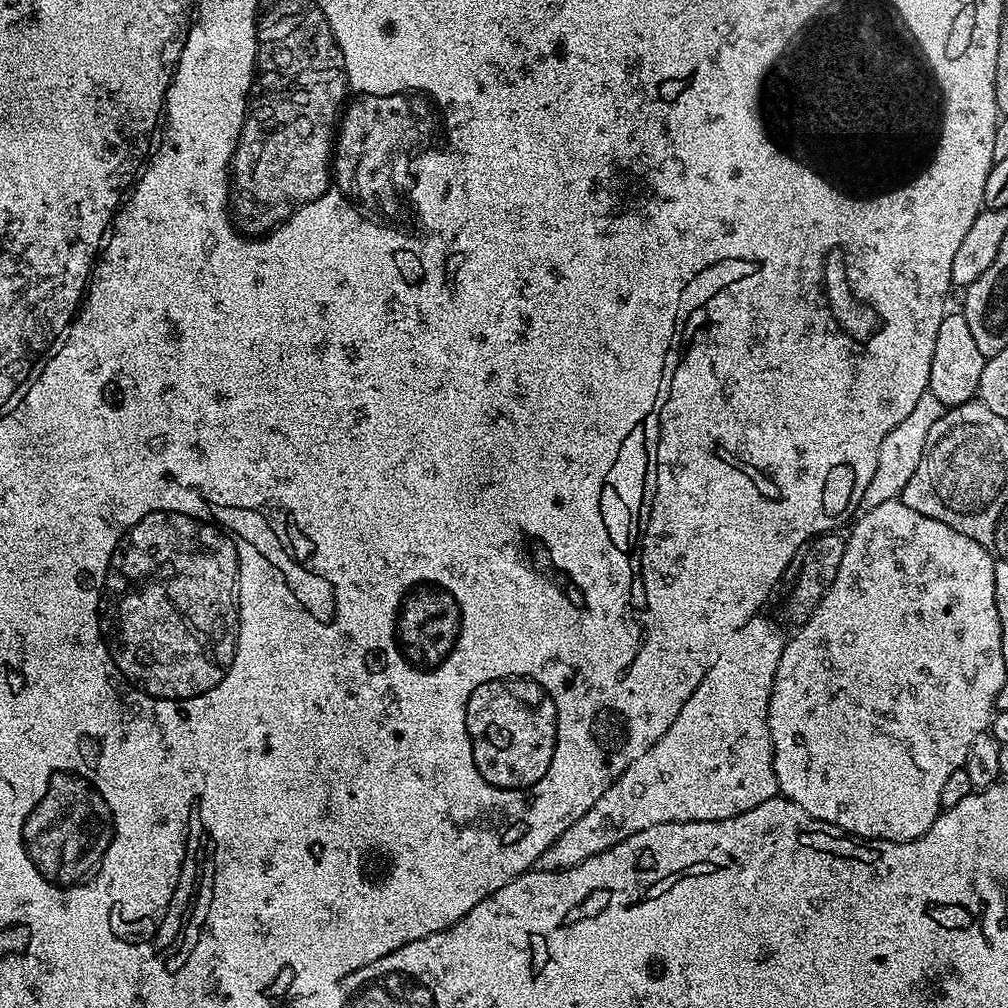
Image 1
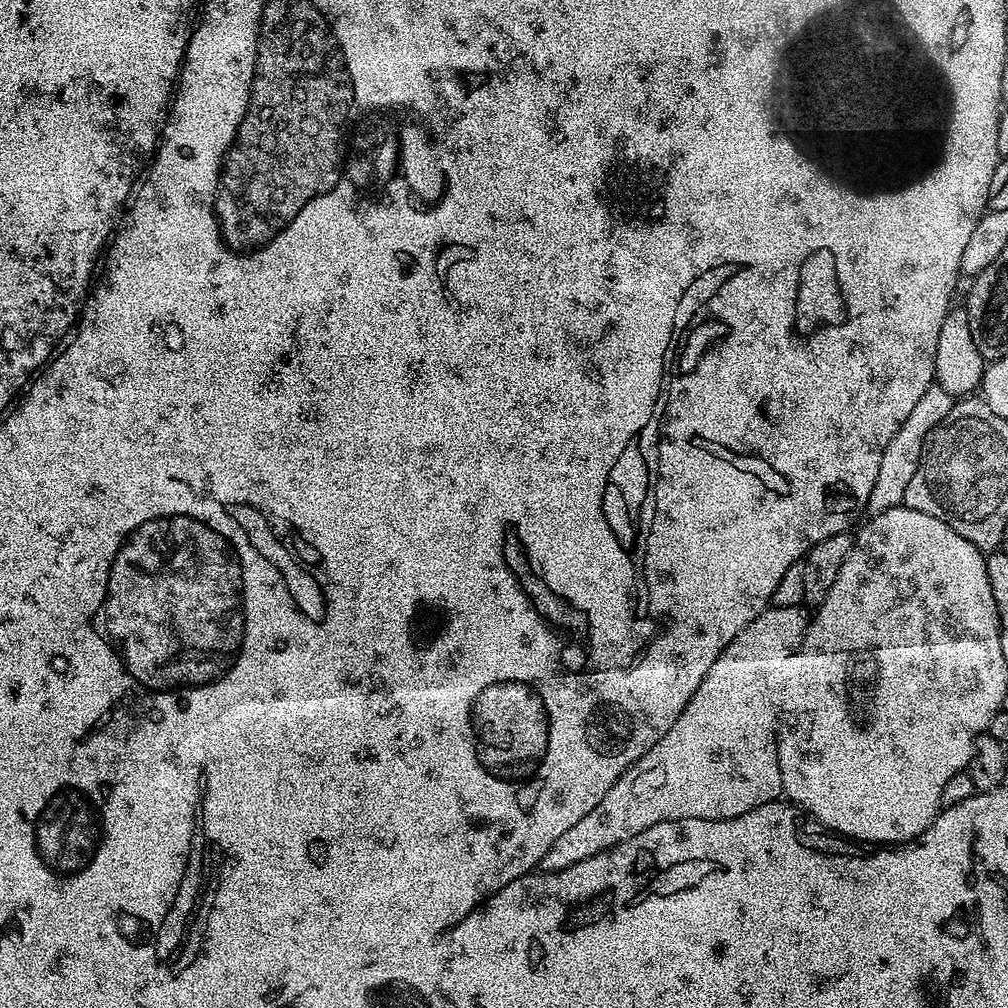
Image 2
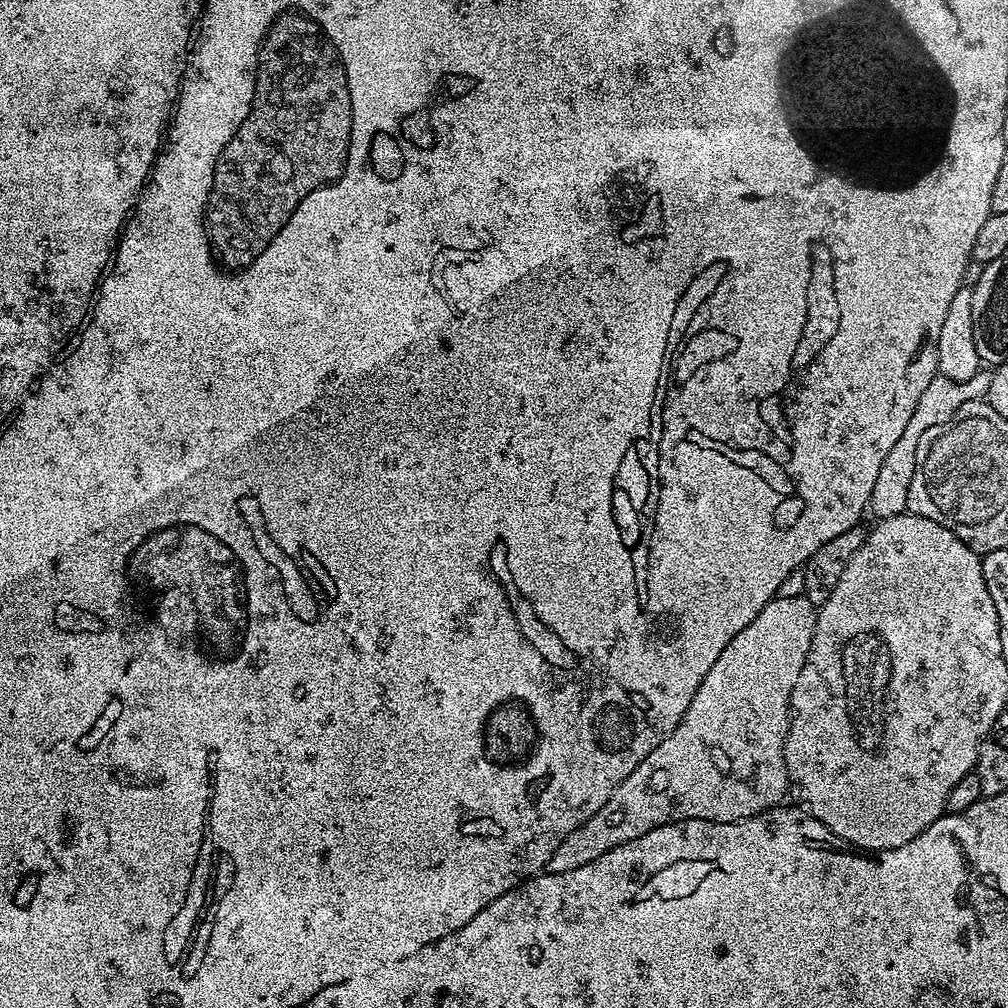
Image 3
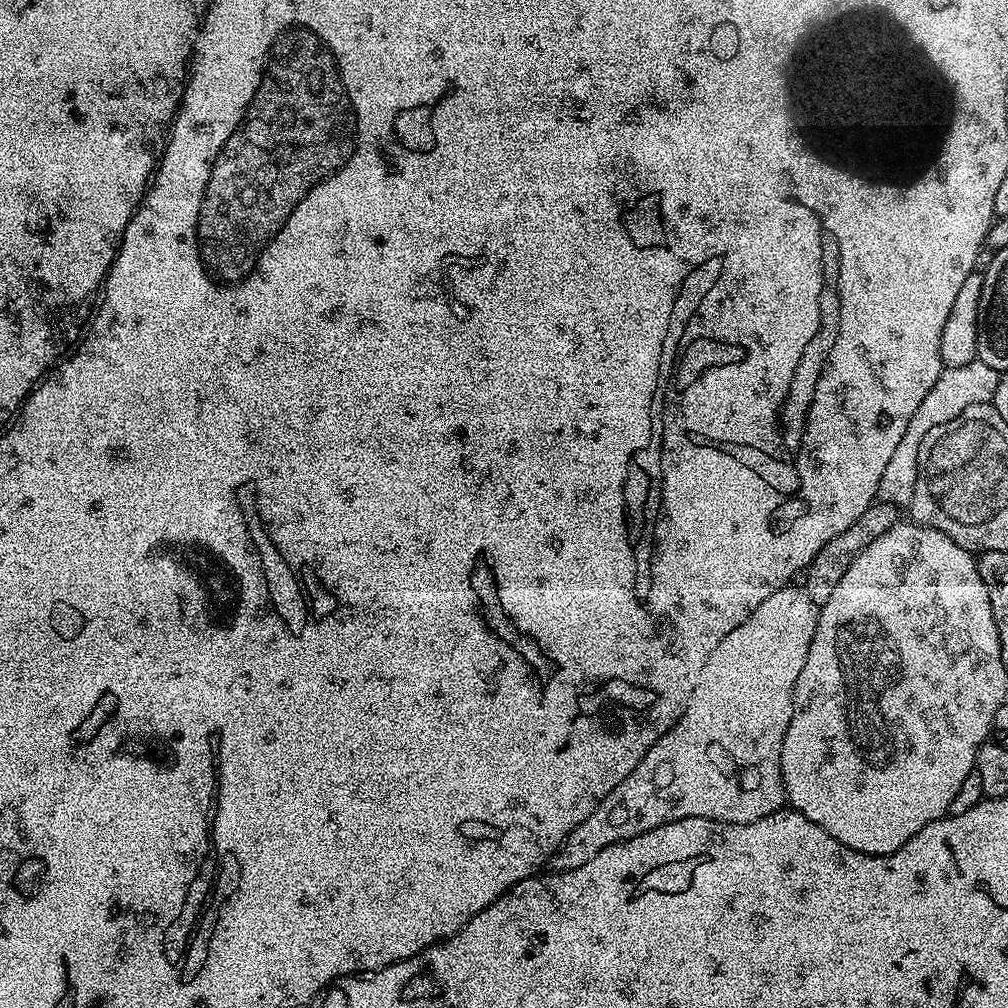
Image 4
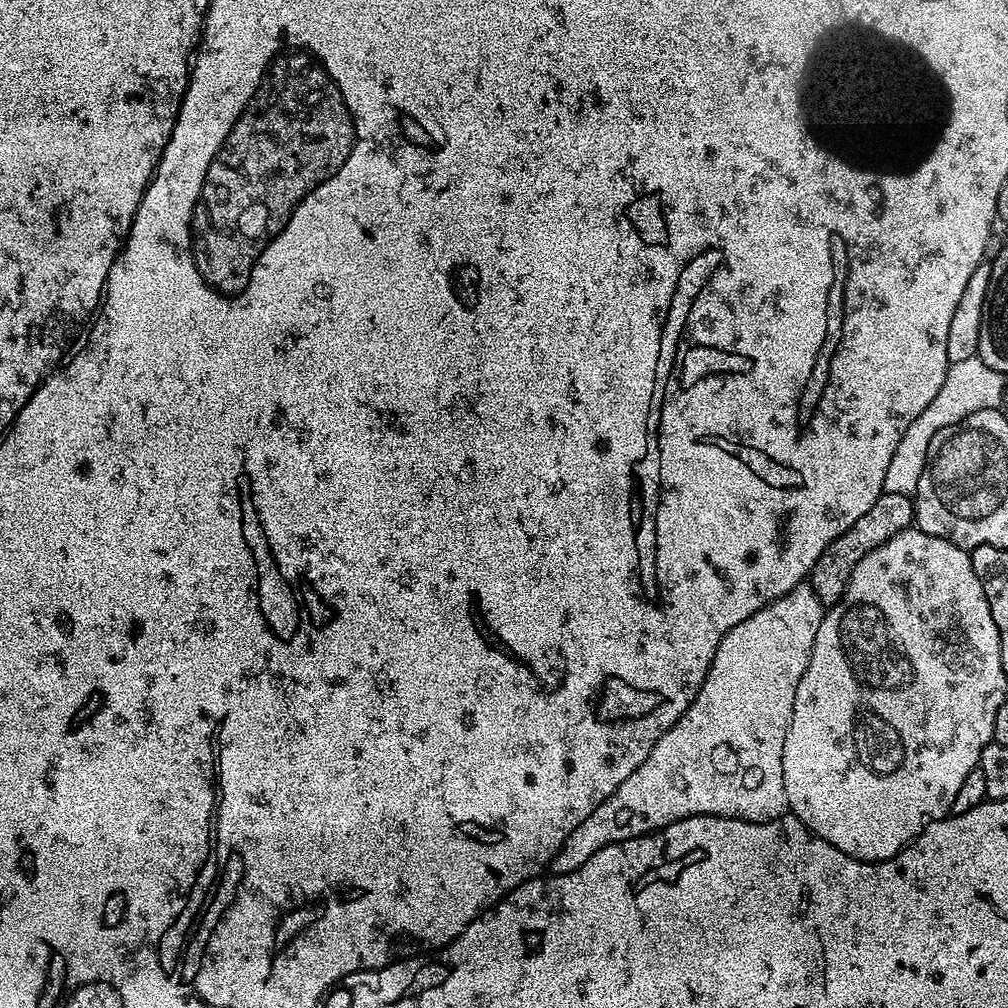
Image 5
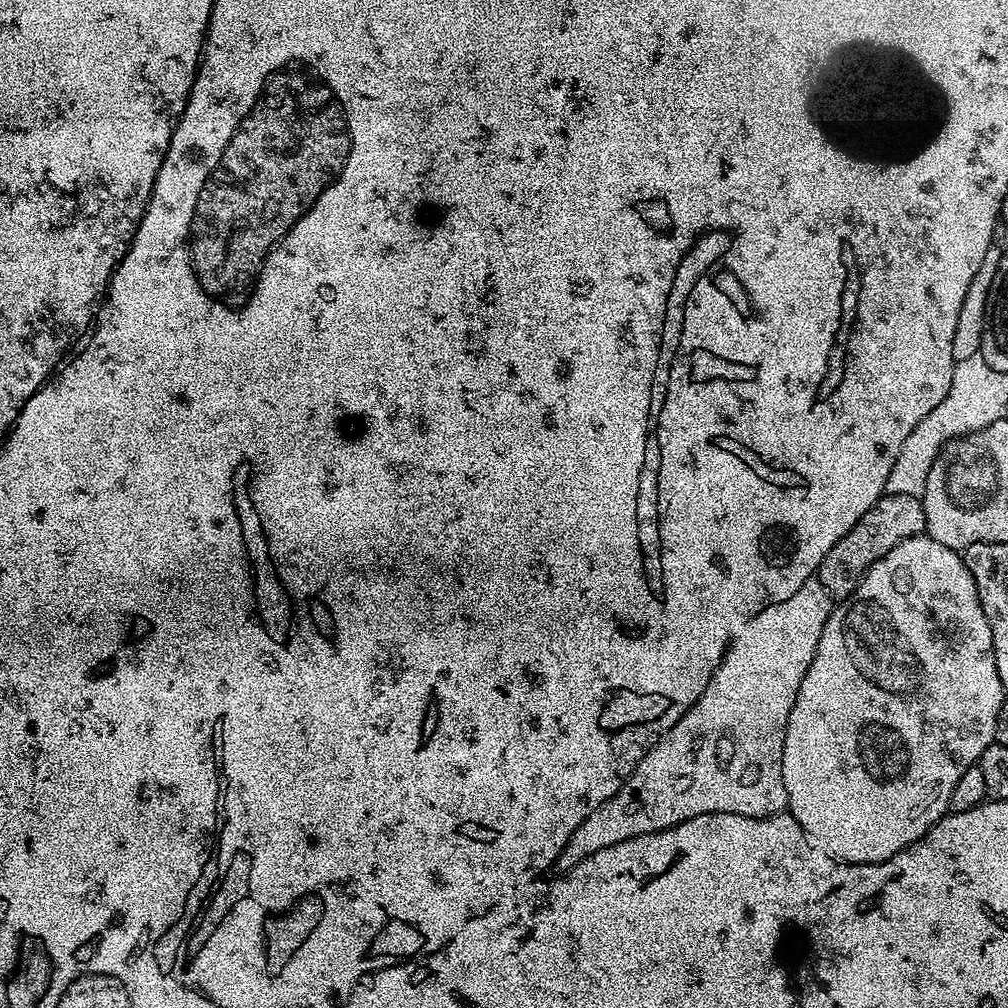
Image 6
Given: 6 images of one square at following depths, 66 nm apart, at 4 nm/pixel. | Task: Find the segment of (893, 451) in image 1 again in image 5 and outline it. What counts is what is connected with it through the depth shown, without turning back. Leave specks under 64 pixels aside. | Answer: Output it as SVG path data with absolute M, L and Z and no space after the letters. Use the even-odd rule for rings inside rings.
M980 356L949 364L946 382L942 382L942 390L938 390L934 402L930 402L930 406L926 406L926 410L922 410L922 414L910 422L906 434L902 434L902 442L898 442L898 450L894 450L894 458L890 458L890 467L886 469L884 492L915 497L918 478L922 478L922 470L926 466L930 438L934 438L938 430L954 426L970 414L987 408L999 409L1000 399L1006 391L1004 380L1005 373L990 370L990 366L986 366Z

